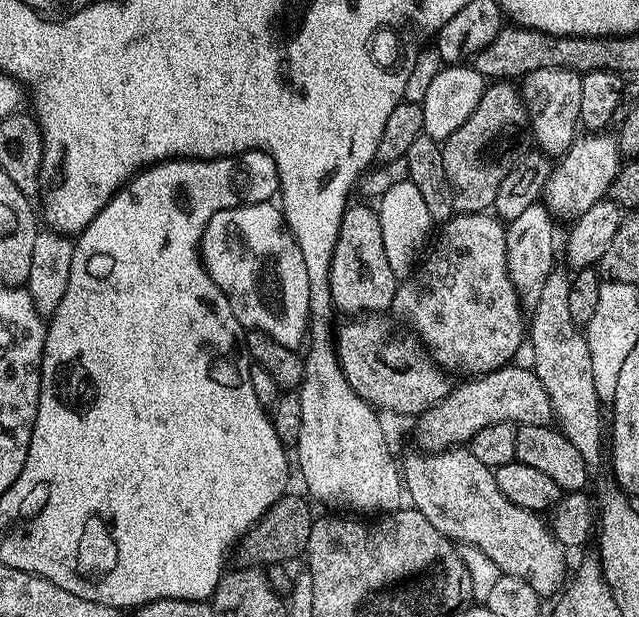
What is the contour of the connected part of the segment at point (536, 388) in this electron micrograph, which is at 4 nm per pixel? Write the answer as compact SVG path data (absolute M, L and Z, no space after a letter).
M507 366L498 368L495 372L484 372L473 378L466 378L462 385L453 387L439 404L432 406L428 411L417 417L414 436L418 439L417 447L423 452L443 452L445 448L457 448L465 445L484 426L492 426L496 422L509 422L515 426L544 426L554 420L552 402L548 398L548 390L536 378L533 367L514 368Z

